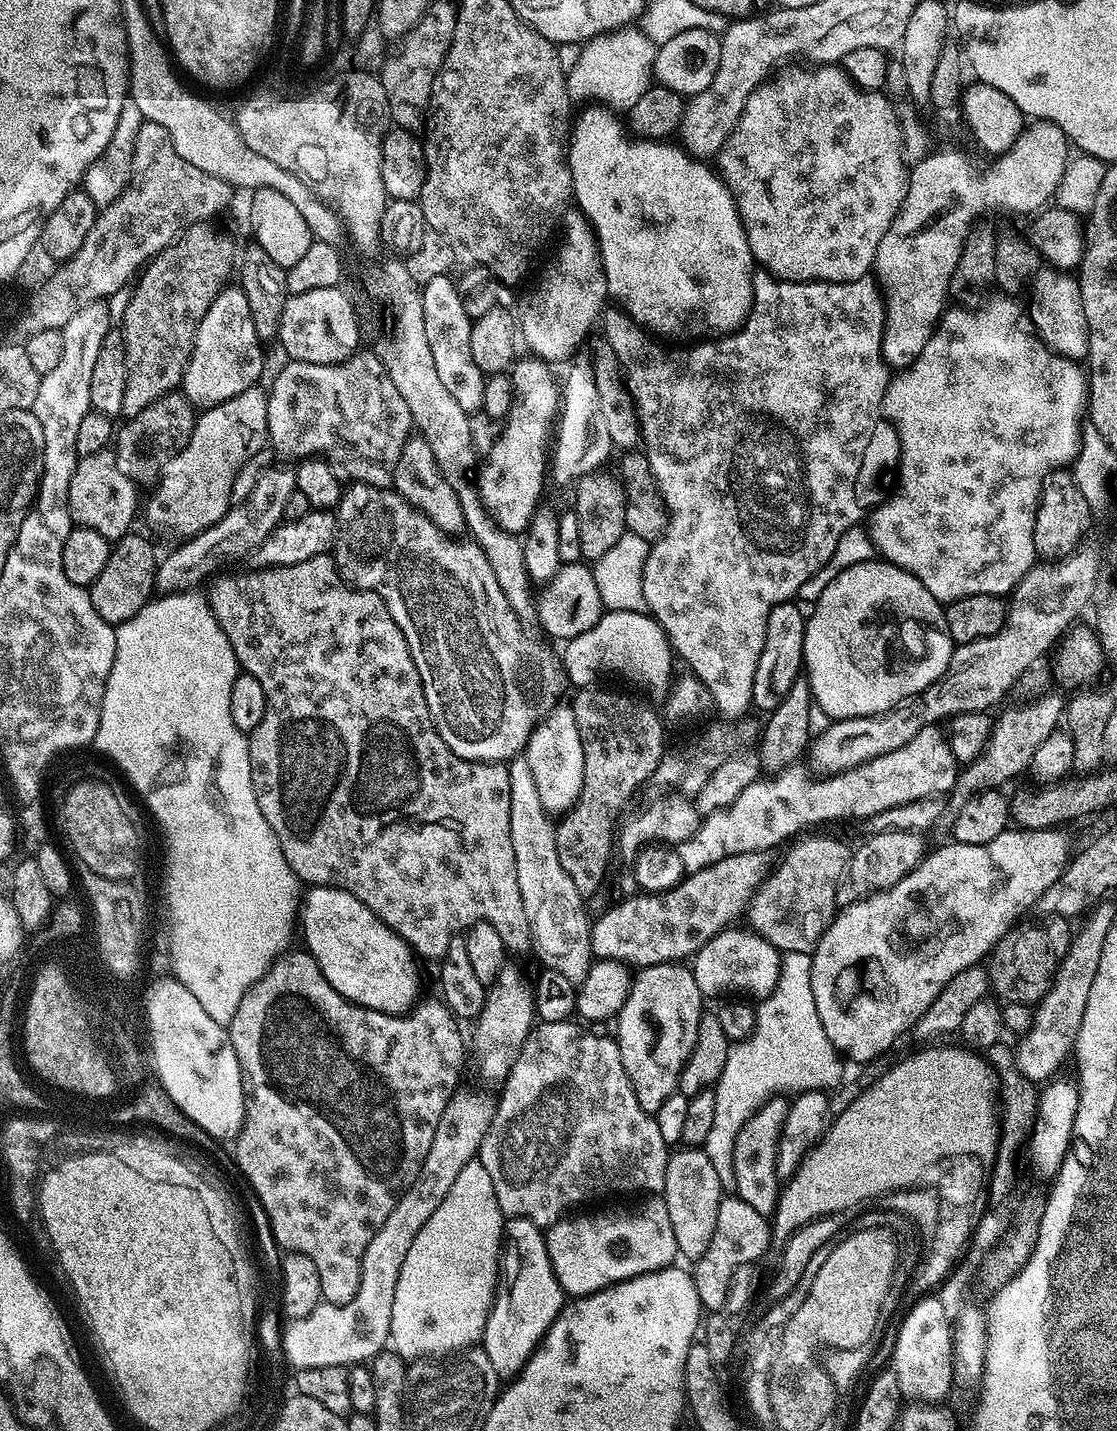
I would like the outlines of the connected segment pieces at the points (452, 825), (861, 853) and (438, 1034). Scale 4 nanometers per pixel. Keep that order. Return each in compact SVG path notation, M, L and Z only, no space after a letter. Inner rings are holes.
M325 554L315 556L314 558L306 558L306 562L264 566L256 571L260 572L250 572L246 576L234 577L232 588L226 589L221 596L216 592L209 591L207 598L209 604L213 606L219 605L219 600L224 604L232 604L236 600L236 624L231 624L230 621L224 618L220 620L220 625L230 642L230 646L234 650L237 665L254 678L258 678L263 692L266 693L266 714L262 718L262 722L258 722L258 726L248 736L250 770L252 771L252 781L254 782L254 794L258 798L258 810L262 810L262 818L266 818L270 830L274 830L290 870L305 885L317 888L337 888L338 890L346 890L350 894L354 894L354 898L358 898L358 902L362 902L370 910L374 910L374 914L378 918L382 918L382 922L386 922L386 926L390 930L394 930L394 934L398 934L403 938L417 957L423 958L425 956L426 959L433 960L433 962L443 960L446 954L446 946L450 946L450 938L466 933L472 925L480 921L489 923L494 926L495 930L498 930L498 934L501 935L502 942L508 950L511 950L513 953L514 951L525 951L527 953L532 947L532 931L528 925L526 910L522 906L522 894L518 890L518 870L514 866L514 842L510 842L510 774L508 773L508 764L504 762L467 760L458 754L454 754L454 750L450 750L450 746L446 746L446 742L442 742L442 734L438 734L438 730L430 718L430 710L426 706L426 694L422 686L422 678L418 674L418 666L414 666L414 658L410 654L410 646L406 646L406 638L402 634L402 630L398 630L398 622L394 622L386 602L382 602L379 594L376 592L365 592L345 584L340 577L340 572L336 569L336 561L332 559L331 555Z
M891 832L863 837L851 853L847 873L836 890L837 905L847 906L855 900L865 900L867 896L873 896L906 878L906 874L913 872L926 855L924 840L919 832Z
M306 950L300 952L285 951L277 956L276 961L268 968L265 976L262 976L238 1002L238 1010L234 1014L232 1023L227 1025L228 1037L234 1046L234 1054L240 1063L240 1071L246 1077L246 1092L250 1097L250 1103L246 1108L244 1126L240 1130L240 1135L234 1141L234 1159L240 1172L251 1185L261 1206L268 1216L270 1230L273 1238L284 1252L297 1252L306 1254L310 1262L318 1270L318 1282L320 1283L321 1297L330 1304L345 1304L358 1294L358 1282L362 1274L362 1254L366 1254L366 1246L370 1246L370 1238L386 1222L386 1214L394 1210L401 1194L408 1189L418 1178L418 1164L412 1160L412 1148L420 1142L420 1130L418 1124L424 1120L438 1119L438 1114L443 1114L446 1110L446 1092L450 1086L458 1086L455 1082L432 1082L428 1080L430 1072L440 1074L444 1070L444 1060L446 1066L454 1062L452 1074L462 1074L458 1071L458 1062L466 1062L466 1036L460 1033L461 1025L450 1009L444 1005L443 999L436 1000L421 999L407 1014L393 1014L391 1012L379 1012L373 1008L363 1008L361 1004L352 1004L322 974L316 959ZM430 1088L440 1088L440 1098L436 1102L428 1104L416 1104L414 1102L414 1092L424 1090L432 1092Z

